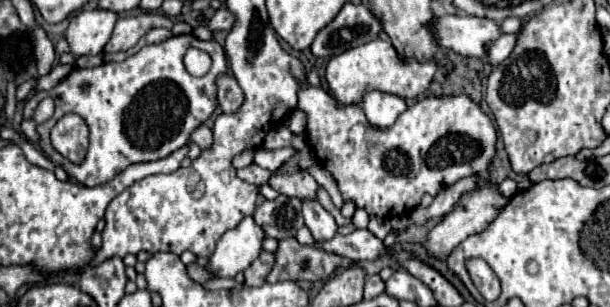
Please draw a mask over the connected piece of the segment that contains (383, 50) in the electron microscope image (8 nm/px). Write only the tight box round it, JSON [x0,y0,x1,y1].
[326,39,436,105]

